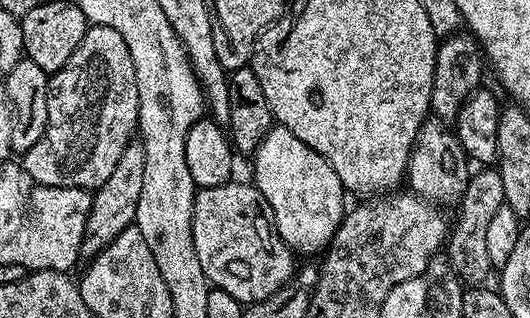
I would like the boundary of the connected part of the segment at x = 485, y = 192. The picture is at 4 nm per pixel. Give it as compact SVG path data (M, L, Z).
M483 166L479 173L472 175L467 182L467 189L463 192L461 207L463 207L463 217L459 221L454 221L449 232L449 239L445 248L450 259L455 265L455 271L459 274L459 279L471 286L479 286L484 283L487 275L493 272L489 262L489 249L485 243L485 234L489 231L489 221L497 210L505 202L505 186L501 186L501 174L494 167Z

